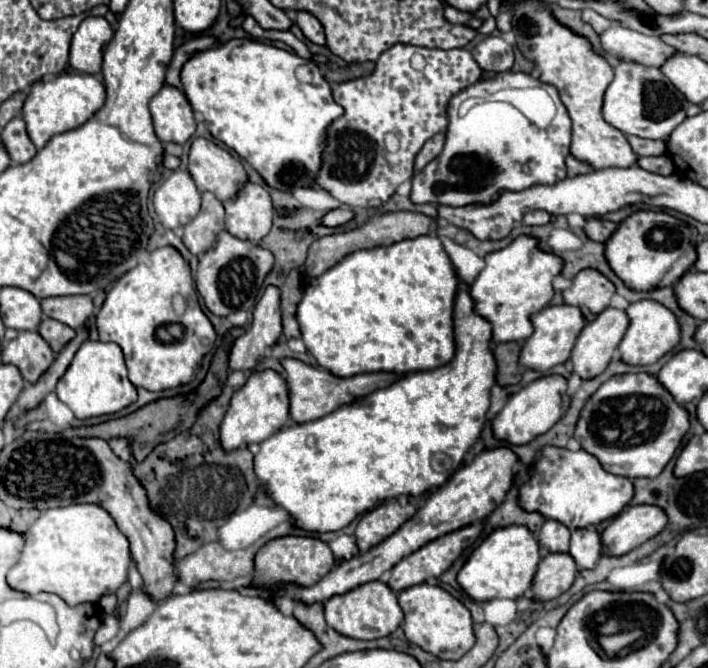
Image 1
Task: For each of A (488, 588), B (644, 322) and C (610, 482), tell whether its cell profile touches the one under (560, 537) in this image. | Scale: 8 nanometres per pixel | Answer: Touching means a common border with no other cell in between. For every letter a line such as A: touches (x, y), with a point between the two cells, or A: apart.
A: touches (538, 540)
B: apart
C: touches (560, 523)

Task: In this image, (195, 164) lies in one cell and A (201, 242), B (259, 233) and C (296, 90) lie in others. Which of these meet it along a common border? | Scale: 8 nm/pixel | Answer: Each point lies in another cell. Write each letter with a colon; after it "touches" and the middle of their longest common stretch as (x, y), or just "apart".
A: touches (214, 195)
B: touches (236, 194)
C: touches (234, 153)

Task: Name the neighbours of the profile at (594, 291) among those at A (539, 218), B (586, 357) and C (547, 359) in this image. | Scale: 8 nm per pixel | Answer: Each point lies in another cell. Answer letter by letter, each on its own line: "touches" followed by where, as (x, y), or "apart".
A: apart
B: touches (599, 313)
C: touches (579, 308)

